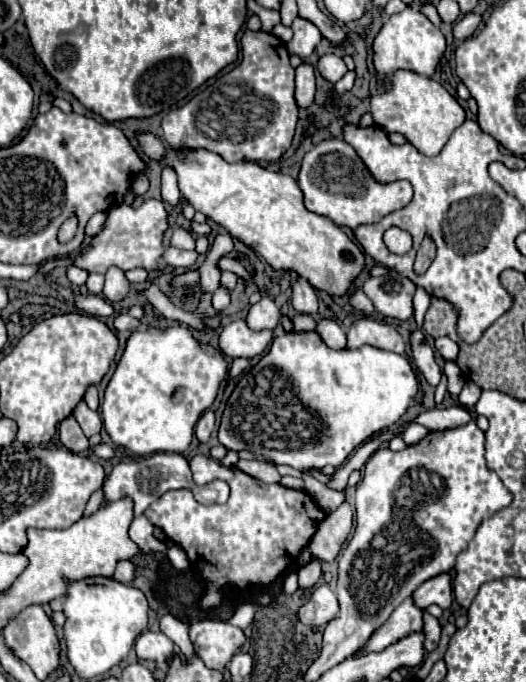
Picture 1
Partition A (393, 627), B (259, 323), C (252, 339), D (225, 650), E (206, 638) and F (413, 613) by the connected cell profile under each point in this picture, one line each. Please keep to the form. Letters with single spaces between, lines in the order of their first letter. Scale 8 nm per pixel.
A F
B
C
D E

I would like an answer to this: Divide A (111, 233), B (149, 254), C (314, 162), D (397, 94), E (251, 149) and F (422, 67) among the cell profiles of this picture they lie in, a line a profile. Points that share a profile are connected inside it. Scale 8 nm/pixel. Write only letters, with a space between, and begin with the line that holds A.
A B
C
D
E
F

